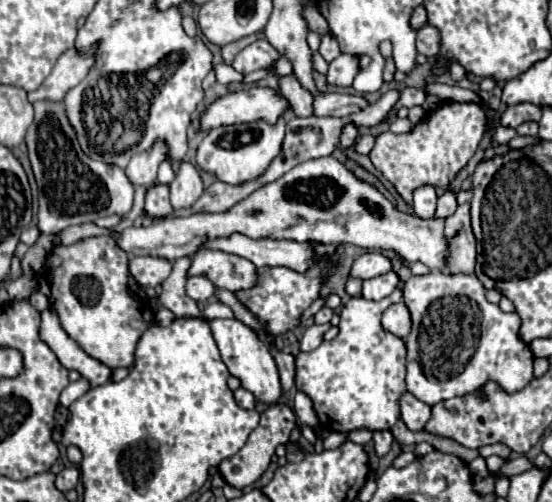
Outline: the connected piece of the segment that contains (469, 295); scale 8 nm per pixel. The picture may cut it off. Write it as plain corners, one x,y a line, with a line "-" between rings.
431,272
425,276
411,276
403,284
403,300
411,312
413,328
407,336
407,390
421,402
433,406
441,400
463,396
487,380
495,380
507,392
525,388
533,378
533,354
529,344
519,336
521,320
515,312
505,314
499,306
487,302
485,288
475,274
449,276
443,272

